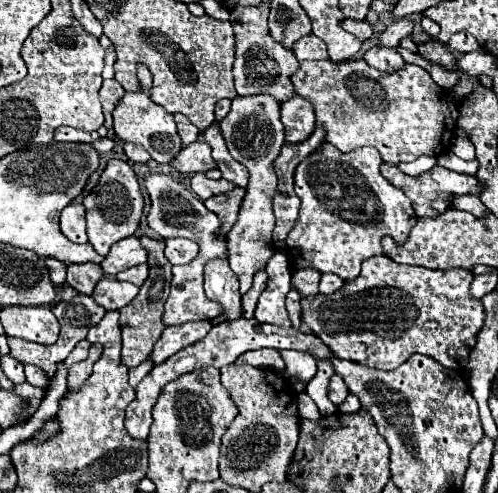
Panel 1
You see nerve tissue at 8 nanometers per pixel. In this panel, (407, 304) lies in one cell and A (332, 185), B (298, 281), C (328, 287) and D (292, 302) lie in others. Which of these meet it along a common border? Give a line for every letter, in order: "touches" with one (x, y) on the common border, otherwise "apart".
A: touches (361, 266)
B: touches (310, 295)
C: touches (332, 293)
D: touches (301, 308)

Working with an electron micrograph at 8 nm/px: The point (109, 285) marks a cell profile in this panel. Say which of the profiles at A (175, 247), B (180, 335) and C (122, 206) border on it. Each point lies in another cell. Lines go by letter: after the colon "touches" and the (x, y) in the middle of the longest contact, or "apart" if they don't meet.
A: apart
B: apart
C: apart

